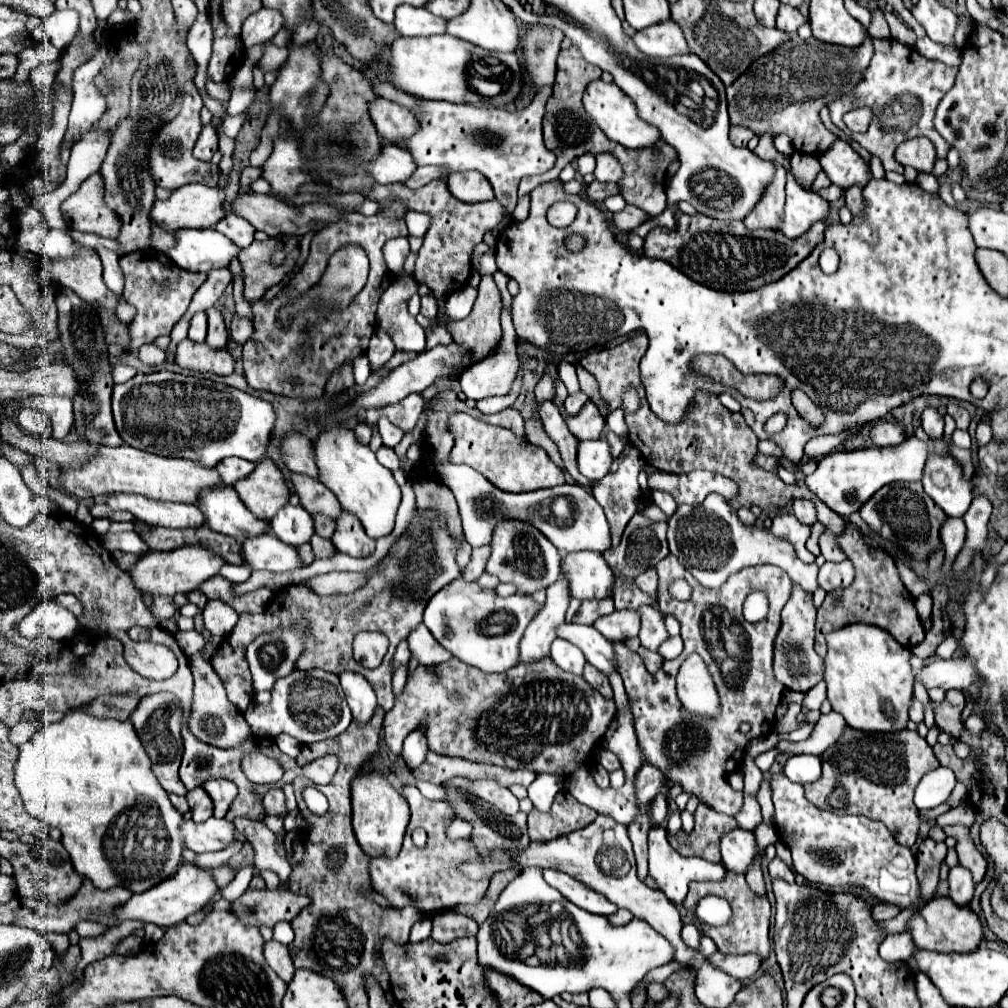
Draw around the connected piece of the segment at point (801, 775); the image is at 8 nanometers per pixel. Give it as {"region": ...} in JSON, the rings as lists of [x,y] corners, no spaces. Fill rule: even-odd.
{"region":[[[793,755],[787,759],[783,773],[795,783],[813,783],[821,777],[821,763],[819,755]]]}

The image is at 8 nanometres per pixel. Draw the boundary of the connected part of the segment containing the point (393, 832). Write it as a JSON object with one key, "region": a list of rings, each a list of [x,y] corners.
{"region":[[[369,773],[353,779],[353,831],[355,837],[369,857],[397,857],[403,841],[405,827],[409,823],[409,807],[401,793],[397,793],[381,773]]]}

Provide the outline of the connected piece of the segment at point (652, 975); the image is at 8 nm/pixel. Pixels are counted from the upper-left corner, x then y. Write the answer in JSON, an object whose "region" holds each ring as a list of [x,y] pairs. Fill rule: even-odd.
{"region":[[[671,961],[671,963],[663,965],[663,967],[651,969],[651,971],[645,975],[643,983],[645,983],[645,985],[649,985],[651,981],[659,981],[659,983],[663,983],[663,981],[667,979],[667,975],[671,975],[671,973],[675,973],[675,971],[685,971],[685,969],[689,969],[689,965],[681,965],[681,963],[675,963],[675,961]]]}

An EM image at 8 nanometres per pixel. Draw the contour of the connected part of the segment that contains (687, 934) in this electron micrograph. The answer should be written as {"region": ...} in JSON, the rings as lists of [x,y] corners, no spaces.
{"region":[[[683,925],[681,937],[683,937],[685,945],[689,945],[689,947],[693,947],[693,949],[699,947],[699,937],[701,937],[701,933],[699,933],[699,929],[697,929],[695,925]]]}

